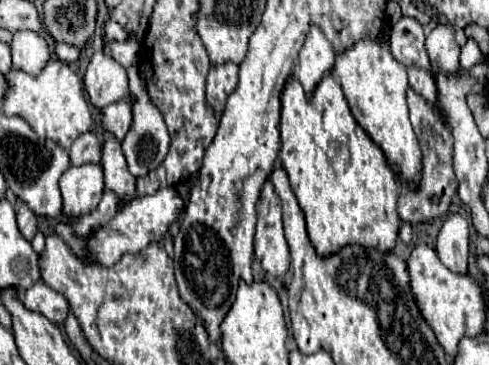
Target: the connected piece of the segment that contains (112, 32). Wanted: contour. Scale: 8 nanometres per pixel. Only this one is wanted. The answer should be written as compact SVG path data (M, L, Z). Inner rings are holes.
M107 20L107 24L105 24L105 40L119 40L121 42L125 38L129 38L129 34L117 22Z

